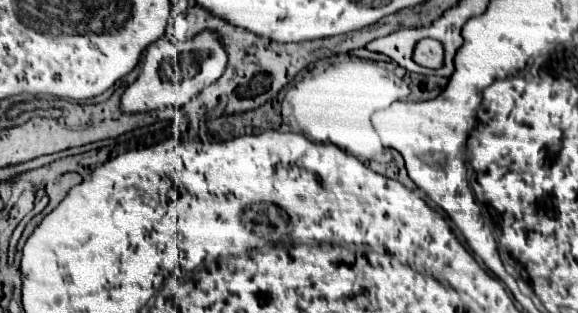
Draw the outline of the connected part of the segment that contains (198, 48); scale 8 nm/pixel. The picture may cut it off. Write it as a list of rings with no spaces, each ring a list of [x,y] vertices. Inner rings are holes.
[[[202,32],[190,42],[184,44],[184,48],[170,48],[164,46],[148,46],[142,54],[142,72],[136,78],[134,84],[130,84],[122,98],[120,98],[120,112],[124,114],[138,114],[138,112],[152,112],[158,108],[182,108],[186,102],[196,98],[206,86],[214,84],[224,68],[226,68],[226,52],[222,50],[222,44],[218,42],[214,32]],[[156,60],[156,62],[154,62]],[[160,66],[160,68],[154,68]]]

